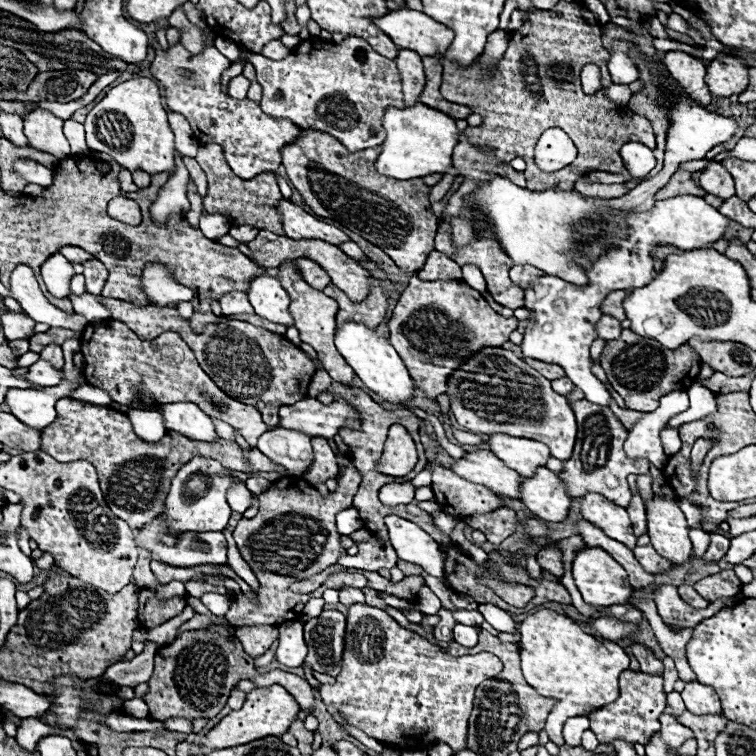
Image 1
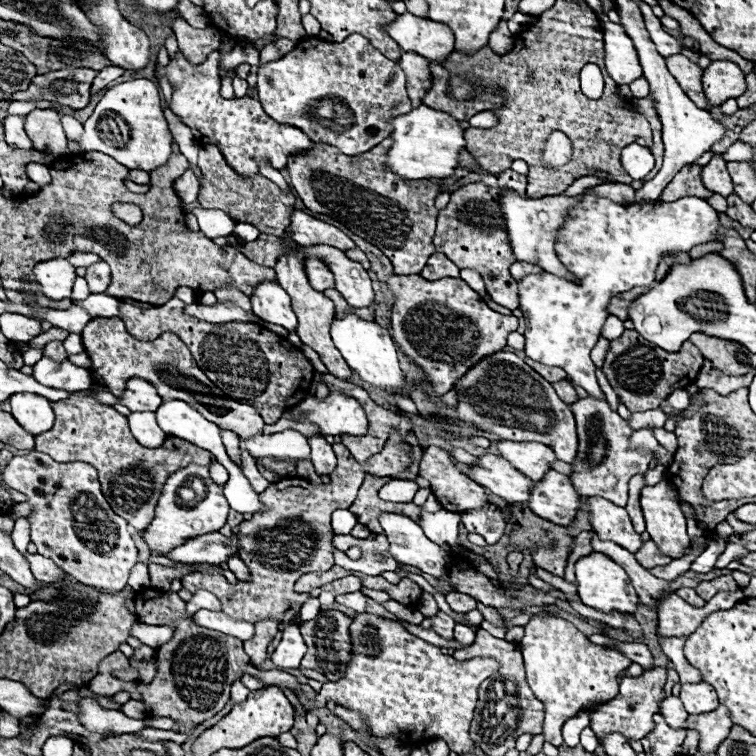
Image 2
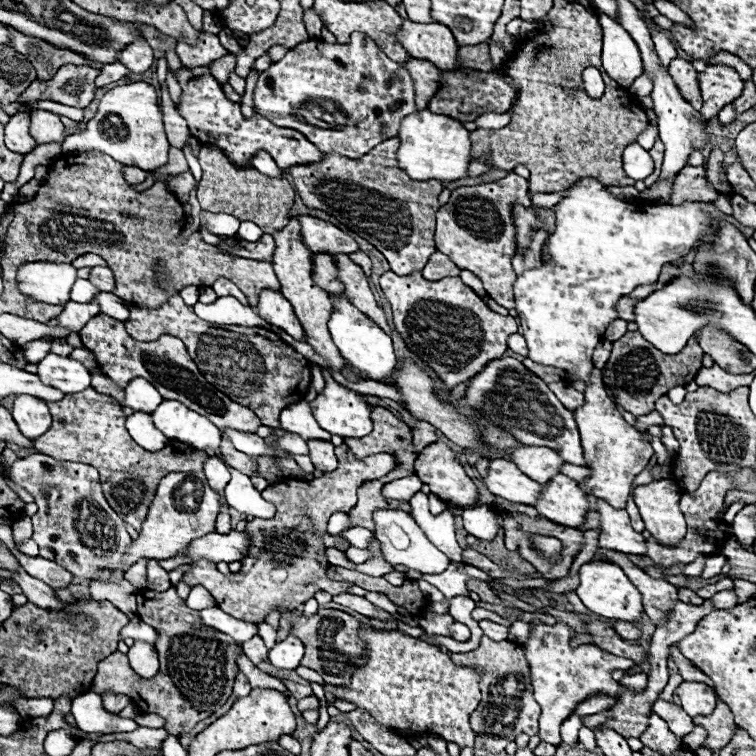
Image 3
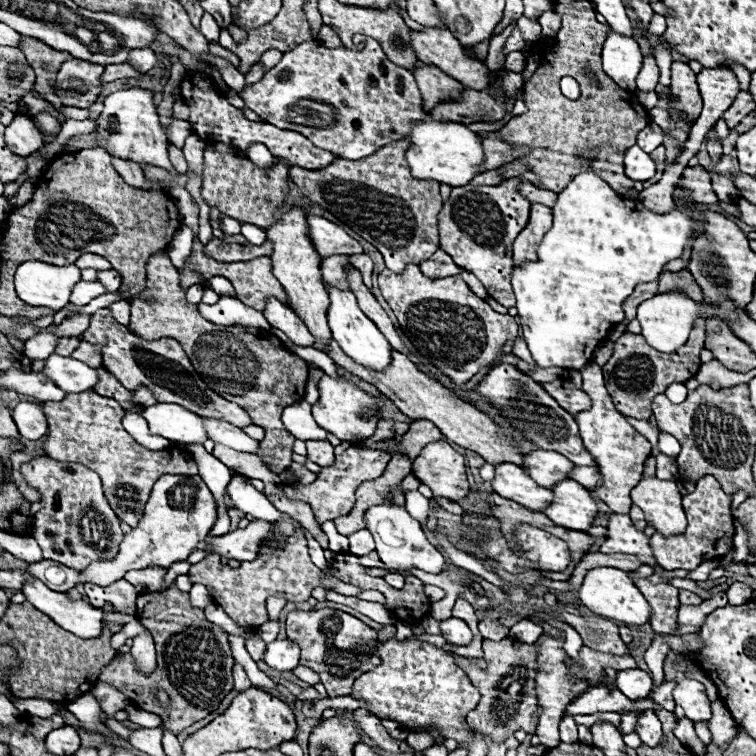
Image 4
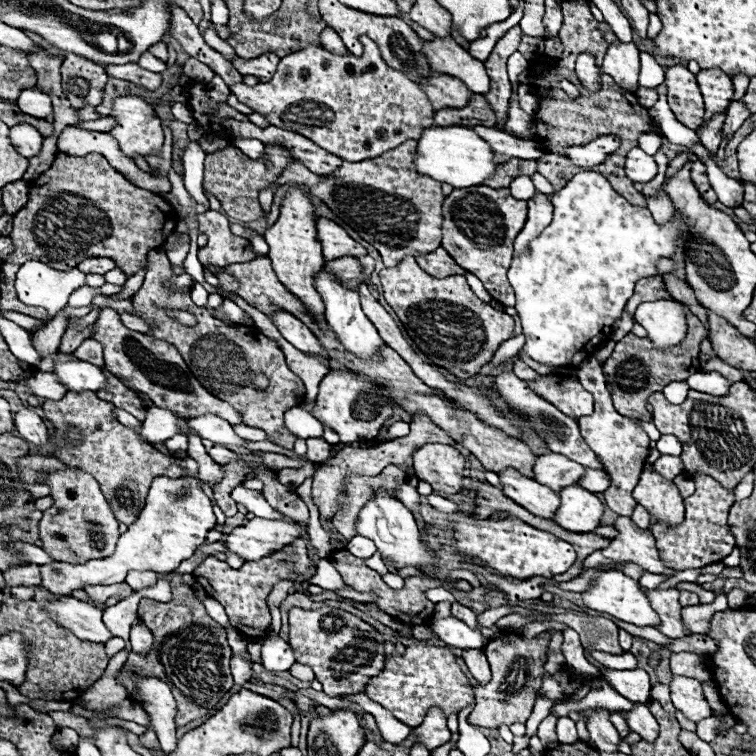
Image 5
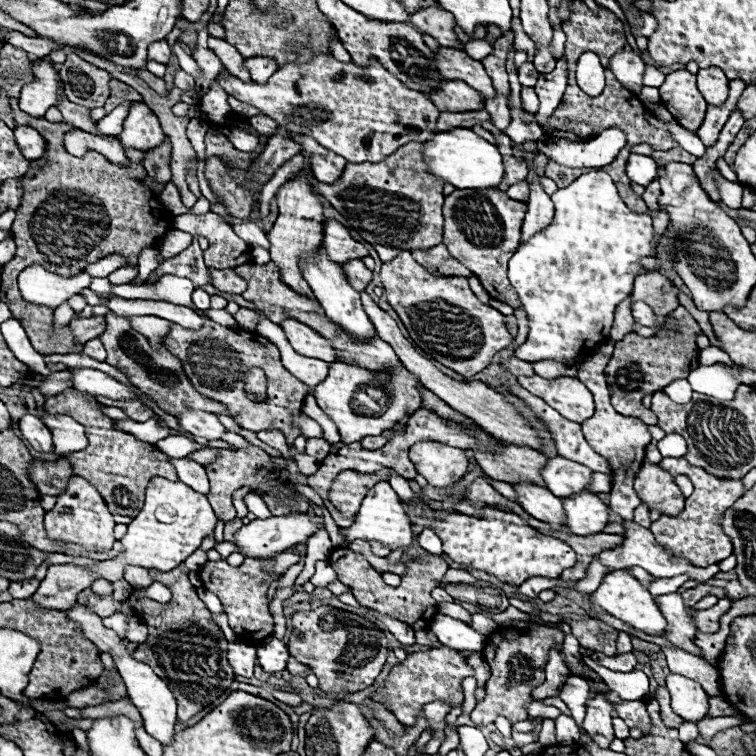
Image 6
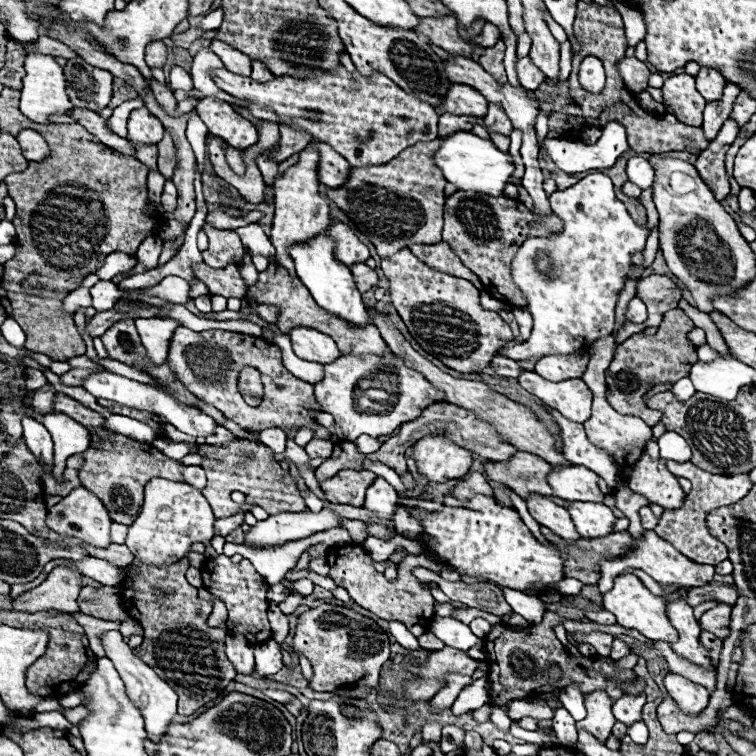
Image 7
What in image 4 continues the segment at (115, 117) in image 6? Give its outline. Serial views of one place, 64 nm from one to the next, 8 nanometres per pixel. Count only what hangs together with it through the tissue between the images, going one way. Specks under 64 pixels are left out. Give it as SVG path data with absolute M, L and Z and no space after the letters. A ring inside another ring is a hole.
M66 120L66 124L62 126L58 138L62 138L62 142L66 142L70 136L74 134L90 134L98 128L96 120L86 120L86 122L74 122L74 120Z

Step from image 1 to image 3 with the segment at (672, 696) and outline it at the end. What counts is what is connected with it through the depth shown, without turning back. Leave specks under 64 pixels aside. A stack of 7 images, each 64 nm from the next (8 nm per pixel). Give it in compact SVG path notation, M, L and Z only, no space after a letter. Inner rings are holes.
M656 700L654 706L652 706L652 712L660 714L664 720L668 720L670 730L680 738L684 738L686 734L690 734L694 730L692 718L688 714L684 714L684 710L678 708L676 704L668 704L664 700Z

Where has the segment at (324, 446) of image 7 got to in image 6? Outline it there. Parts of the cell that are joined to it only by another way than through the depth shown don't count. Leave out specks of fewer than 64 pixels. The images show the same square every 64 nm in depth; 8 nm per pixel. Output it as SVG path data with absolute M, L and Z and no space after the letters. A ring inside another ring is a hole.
M308 438L306 454L314 456L318 460L324 460L330 454L330 442L326 442L324 438Z

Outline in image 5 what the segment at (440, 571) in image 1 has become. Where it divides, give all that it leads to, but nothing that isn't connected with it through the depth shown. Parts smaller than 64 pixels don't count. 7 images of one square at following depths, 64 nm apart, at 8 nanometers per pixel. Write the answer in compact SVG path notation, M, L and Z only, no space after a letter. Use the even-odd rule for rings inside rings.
M376 490L376 498L368 500L366 506L362 506L356 520L356 534L374 540L376 548L382 552L382 558L390 558L396 568L402 566L430 568L438 564L438 558L420 540L420 532L412 512L400 500L396 500L388 490Z

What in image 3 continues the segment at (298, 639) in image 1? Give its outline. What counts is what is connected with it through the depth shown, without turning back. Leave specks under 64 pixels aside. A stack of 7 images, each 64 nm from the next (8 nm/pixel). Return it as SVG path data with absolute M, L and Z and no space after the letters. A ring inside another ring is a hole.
M288 636L282 642L276 642L268 652L268 662L276 668L296 670L304 656L304 646L296 636Z

